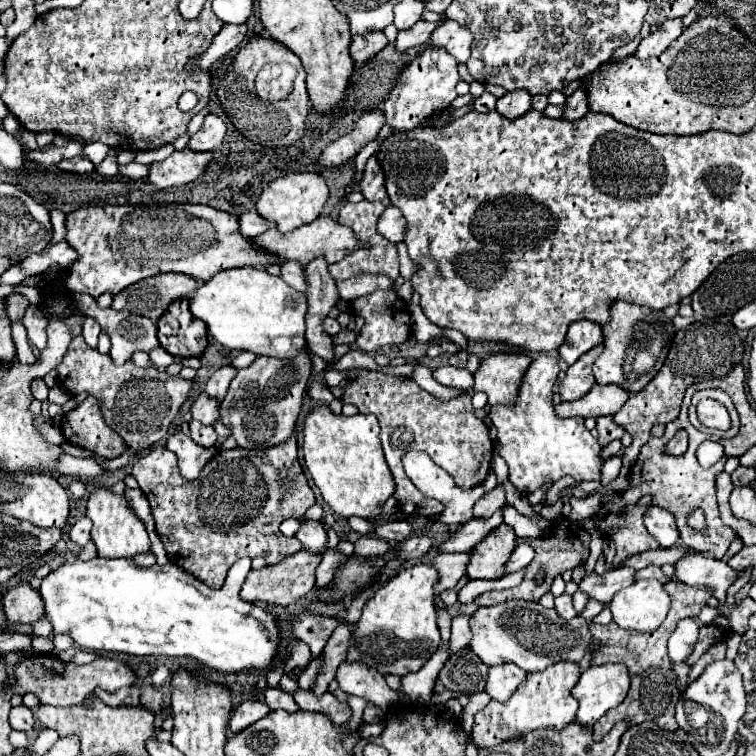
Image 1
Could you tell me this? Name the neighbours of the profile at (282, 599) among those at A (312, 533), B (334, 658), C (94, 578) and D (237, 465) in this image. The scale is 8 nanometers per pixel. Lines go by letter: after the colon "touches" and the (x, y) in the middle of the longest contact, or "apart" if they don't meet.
A: touches (311, 552)
B: apart
C: touches (241, 589)
D: touches (284, 557)

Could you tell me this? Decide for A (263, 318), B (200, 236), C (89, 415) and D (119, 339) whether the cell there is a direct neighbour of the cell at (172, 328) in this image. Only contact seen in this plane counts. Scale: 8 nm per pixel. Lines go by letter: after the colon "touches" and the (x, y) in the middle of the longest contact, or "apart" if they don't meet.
A: touches (198, 318)
B: apart
C: apart
D: touches (157, 335)

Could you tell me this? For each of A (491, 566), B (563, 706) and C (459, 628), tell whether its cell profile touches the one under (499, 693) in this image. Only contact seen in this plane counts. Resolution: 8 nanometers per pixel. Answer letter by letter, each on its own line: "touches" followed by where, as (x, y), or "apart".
A: apart
B: touches (513, 692)
C: apart

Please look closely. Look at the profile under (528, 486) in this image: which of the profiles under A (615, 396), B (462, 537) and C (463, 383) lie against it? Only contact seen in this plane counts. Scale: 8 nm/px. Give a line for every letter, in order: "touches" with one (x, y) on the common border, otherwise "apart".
A: touches (566, 417)
B: apart
C: apart

